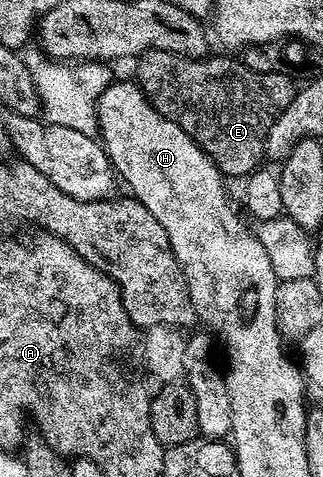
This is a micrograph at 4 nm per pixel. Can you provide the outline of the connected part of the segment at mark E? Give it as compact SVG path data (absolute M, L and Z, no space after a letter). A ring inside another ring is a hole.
M145 51L138 56L137 63L141 66L136 69L134 78L140 89L145 93L151 107L161 113L161 117L169 117L204 153L217 165L217 169L224 176L239 175L246 177L256 170L257 165L264 162L267 149L267 134L277 121L277 117L293 101L297 90L296 84L291 84L291 75L281 72L254 72L238 58L235 59L191 59L188 55L175 55L171 51ZM151 86L163 91L163 103L159 95Z

